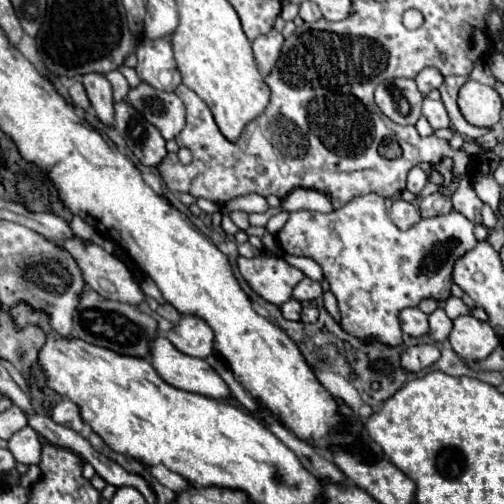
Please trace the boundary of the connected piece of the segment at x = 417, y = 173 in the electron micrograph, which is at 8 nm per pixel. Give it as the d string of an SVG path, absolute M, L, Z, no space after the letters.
M414 167L410 173L408 173L408 189L412 191L412 193L420 193L422 189L424 189L424 185L426 185L426 173L420 169L420 167Z

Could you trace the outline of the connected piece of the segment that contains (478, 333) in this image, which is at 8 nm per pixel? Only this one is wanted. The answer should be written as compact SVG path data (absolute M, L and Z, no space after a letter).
M462 315L454 319L454 329L448 341L452 349L466 361L486 359L500 343L496 331L488 323L478 321L472 315Z

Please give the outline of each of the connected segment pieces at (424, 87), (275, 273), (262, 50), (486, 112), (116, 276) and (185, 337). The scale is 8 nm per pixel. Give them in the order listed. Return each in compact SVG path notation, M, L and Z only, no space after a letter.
M428 67L428 69L422 69L418 75L416 75L416 85L418 85L418 91L422 95L428 95L432 89L438 89L444 81L444 77L440 75L440 71L436 71L434 67Z
M262 253L252 259L238 257L238 269L248 285L262 299L274 305L286 303L292 297L292 289L304 279L304 273L300 269L270 253Z
M270 29L266 35L260 35L252 41L252 49L254 49L254 59L258 65L258 71L262 75L268 75L268 71L272 71L272 67L276 65L276 59L280 55L280 47L282 47L282 33L278 33L276 29Z
M468 79L460 89L458 107L468 123L490 129L500 121L502 99L492 87Z
M70 237L62 243L62 247L74 257L74 261L78 263L82 277L86 281L86 285L90 285L98 295L102 295L104 299L114 299L114 301L122 301L122 303L130 303L130 305L138 305L144 301L144 293L140 289L140 285L132 279L130 271L126 269L126 265L116 259L114 255L110 255L108 251L104 251L100 245L94 243L86 243L80 241L76 237Z
M182 315L168 331L168 339L178 351L190 357L206 359L214 351L214 333L210 325L196 315Z

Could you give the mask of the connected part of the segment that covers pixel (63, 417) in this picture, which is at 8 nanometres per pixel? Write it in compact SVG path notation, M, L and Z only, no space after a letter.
M62 399L62 401L52 409L50 417L52 417L54 423L66 425L66 427L78 431L78 433L80 433L82 427L84 427L84 423L82 423L82 419L80 419L80 413L78 413L78 407L76 407L72 401L68 401L68 399Z

